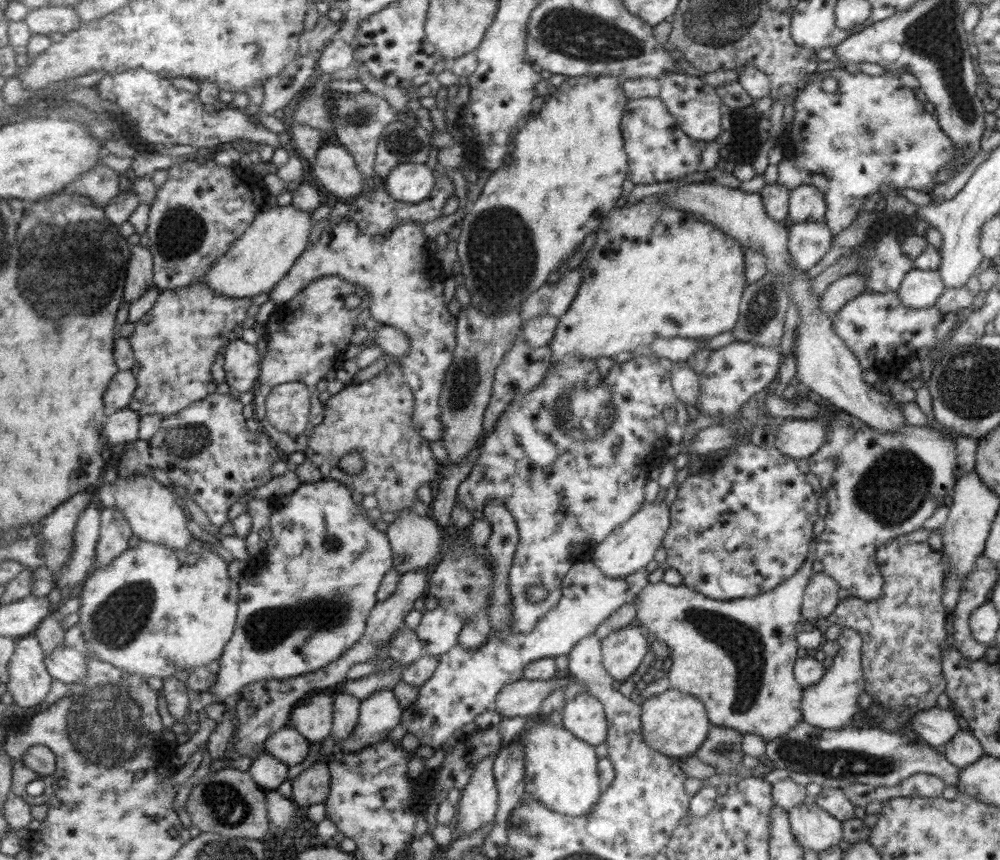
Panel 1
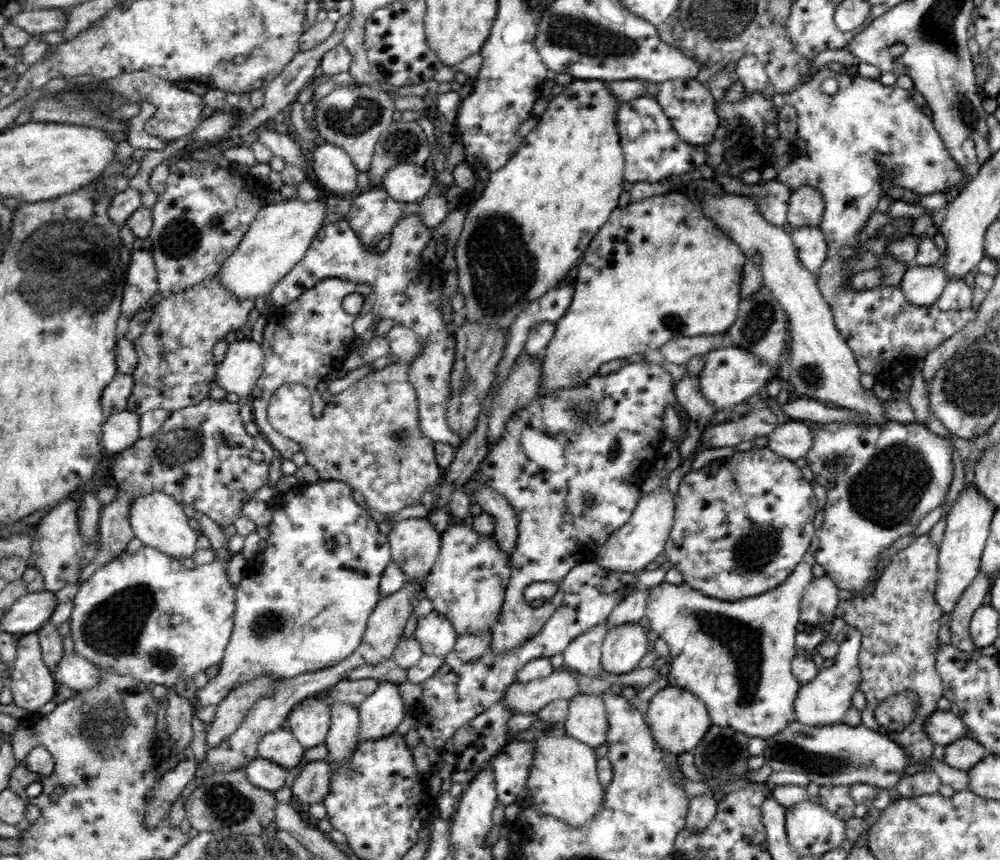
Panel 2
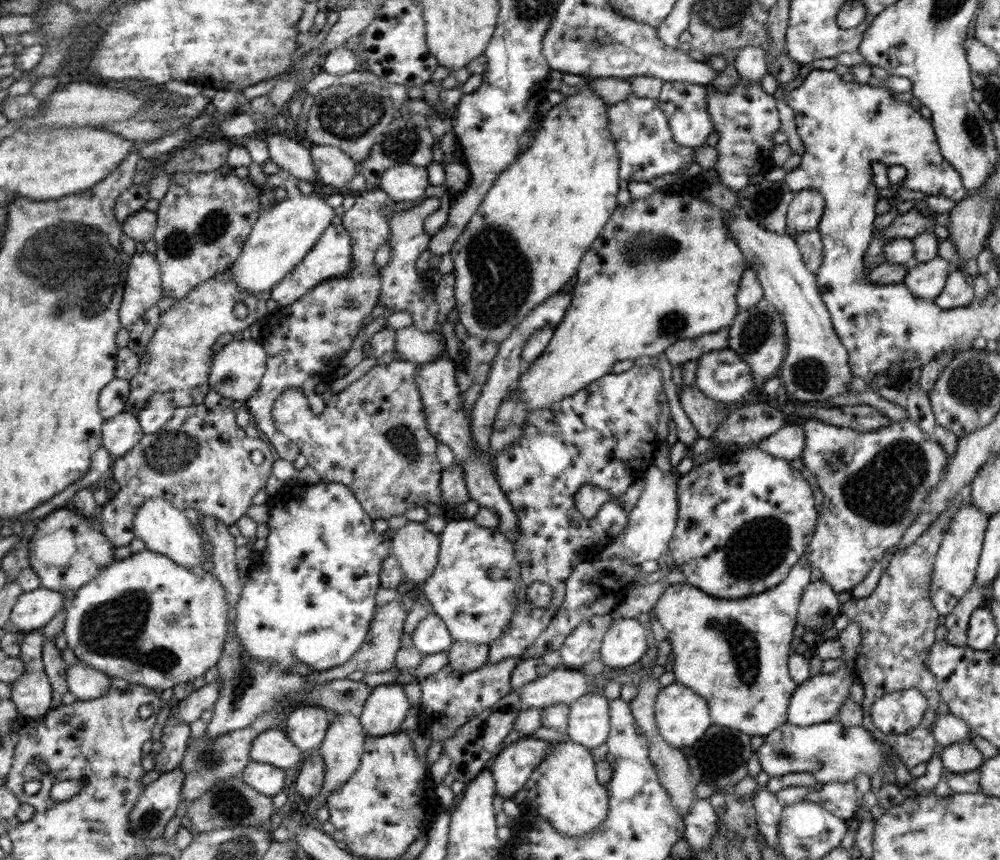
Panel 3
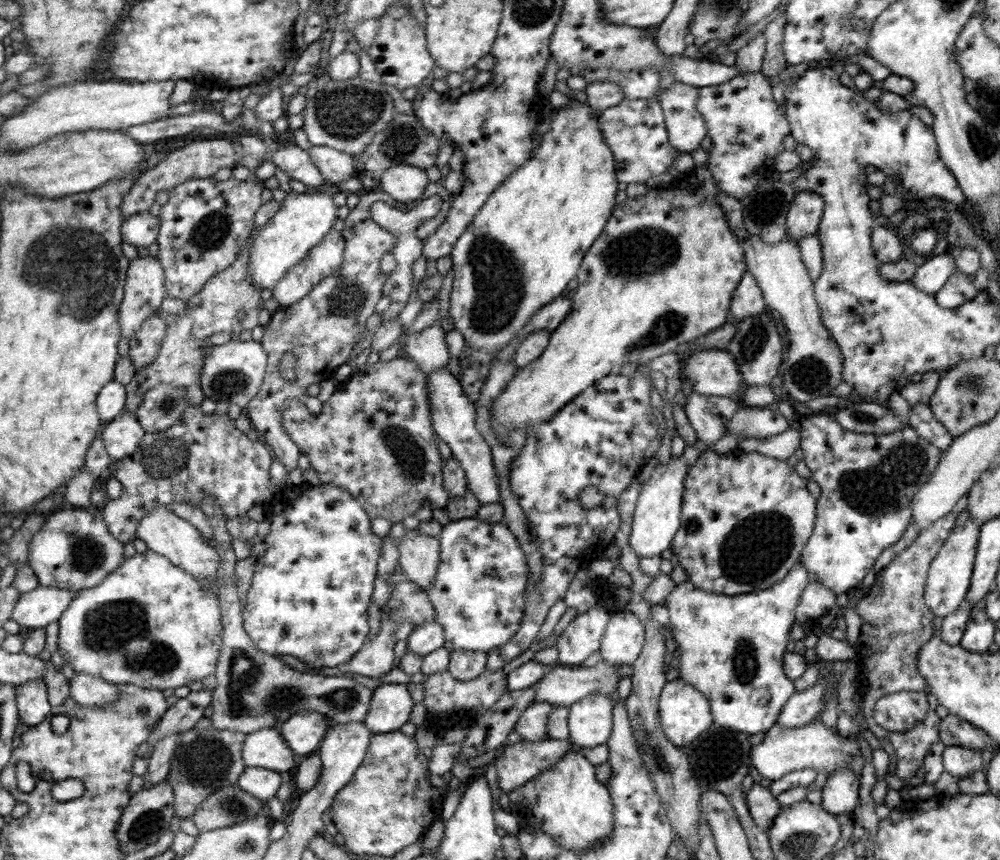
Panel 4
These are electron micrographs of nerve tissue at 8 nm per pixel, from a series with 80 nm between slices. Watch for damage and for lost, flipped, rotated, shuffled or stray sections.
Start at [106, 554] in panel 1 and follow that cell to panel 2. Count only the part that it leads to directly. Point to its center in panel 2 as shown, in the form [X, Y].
[201, 458]

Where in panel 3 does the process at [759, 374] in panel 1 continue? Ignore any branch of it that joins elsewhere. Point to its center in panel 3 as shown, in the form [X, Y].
[721, 375]

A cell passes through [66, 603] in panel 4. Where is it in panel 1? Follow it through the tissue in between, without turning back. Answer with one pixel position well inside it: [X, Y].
[20, 620]

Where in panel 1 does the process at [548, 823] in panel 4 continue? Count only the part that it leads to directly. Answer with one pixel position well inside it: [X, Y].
[560, 772]

